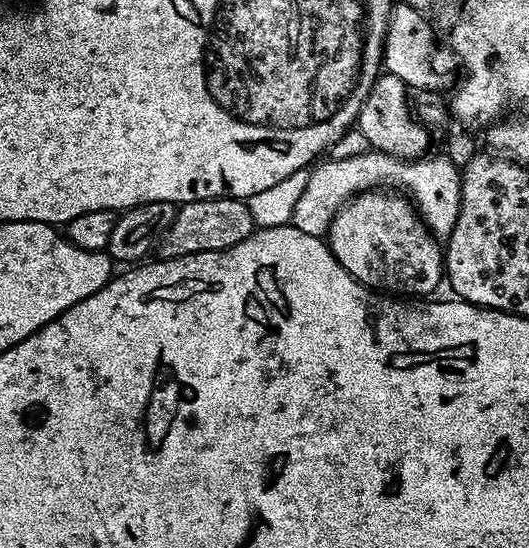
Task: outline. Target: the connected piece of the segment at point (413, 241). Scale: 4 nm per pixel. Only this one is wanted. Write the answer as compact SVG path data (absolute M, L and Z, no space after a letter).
M369 190L352 197L333 218L326 243L359 284L381 294L424 298L446 276L441 241L429 232L411 199L396 190Z

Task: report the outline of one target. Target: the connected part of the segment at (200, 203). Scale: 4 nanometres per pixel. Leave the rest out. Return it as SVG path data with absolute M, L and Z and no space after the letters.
M215 196L212 200L195 200L177 207L174 222L164 239L160 241L158 252L161 257L171 258L226 250L245 240L252 231L254 225L250 210L243 199L235 196Z

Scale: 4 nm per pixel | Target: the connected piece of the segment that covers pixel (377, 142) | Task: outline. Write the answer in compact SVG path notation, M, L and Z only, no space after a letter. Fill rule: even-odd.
M381 74L376 79L356 119L355 127L360 128L369 149L386 152L400 160L419 160L429 151L429 129L416 119L409 89L396 76Z

